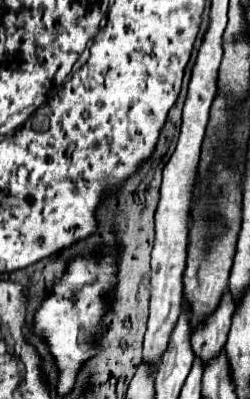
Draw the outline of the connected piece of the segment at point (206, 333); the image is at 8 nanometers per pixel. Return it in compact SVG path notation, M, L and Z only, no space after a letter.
M225 293L215 313L209 315L207 321L199 325L191 337L191 347L193 347L195 357L203 359L205 365L209 365L209 359L213 359L213 355L217 355L217 351L221 351L225 345L225 339L231 327L231 317L233 317L231 303L233 301L229 293Z

